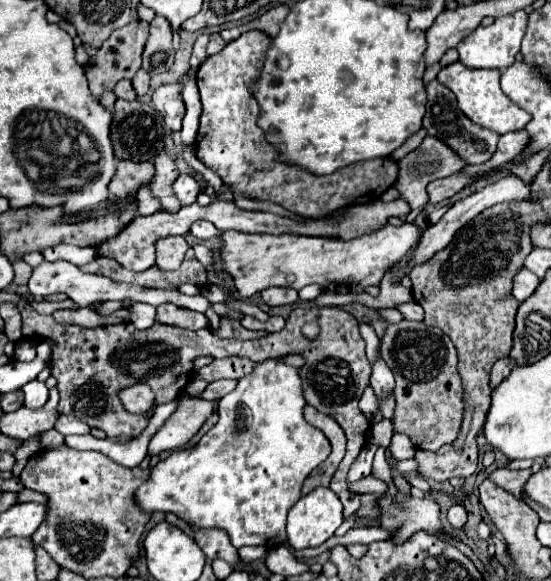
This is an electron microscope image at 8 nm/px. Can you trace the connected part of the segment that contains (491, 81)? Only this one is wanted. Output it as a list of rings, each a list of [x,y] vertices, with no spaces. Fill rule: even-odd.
[[[453,62],[439,70],[437,80],[445,84],[457,98],[457,104],[461,112],[475,124],[489,128],[497,134],[507,134],[513,130],[523,130],[523,126],[529,122],[529,114],[521,110],[517,104],[507,100],[499,86],[499,72],[497,70],[469,70],[461,62]]]

